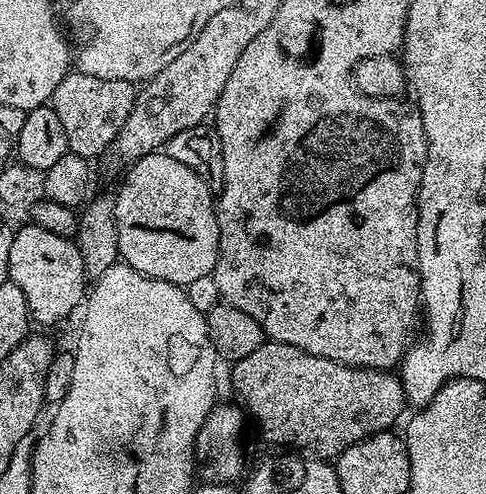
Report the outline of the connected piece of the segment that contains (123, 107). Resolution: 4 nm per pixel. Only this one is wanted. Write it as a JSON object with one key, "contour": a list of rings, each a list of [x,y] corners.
{"contour":[[[79,71],[68,72],[62,83],[58,83],[50,104],[66,130],[69,150],[89,159],[106,153],[118,131],[122,131],[122,123],[126,123],[126,115],[130,115],[134,107],[137,92],[137,86],[131,81],[98,79]]]}

